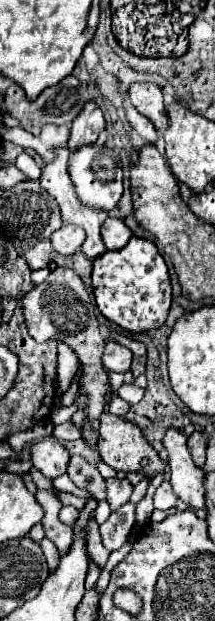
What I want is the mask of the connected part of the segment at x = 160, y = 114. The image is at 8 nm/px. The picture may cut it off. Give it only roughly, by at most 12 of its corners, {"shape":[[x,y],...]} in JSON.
{"shape":[[153,83],[129,87],[131,103],[157,131],[167,123],[161,89]]}

